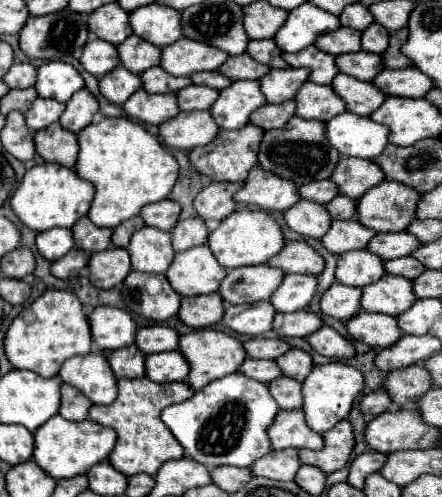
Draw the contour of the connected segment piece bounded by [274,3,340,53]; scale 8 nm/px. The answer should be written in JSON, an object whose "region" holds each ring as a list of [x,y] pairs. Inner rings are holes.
{"region":[[[304,3],[290,11],[288,19],[274,35],[274,41],[284,53],[298,53],[302,47],[312,45],[318,35],[338,27],[340,21],[336,15],[330,15],[312,3]]]}

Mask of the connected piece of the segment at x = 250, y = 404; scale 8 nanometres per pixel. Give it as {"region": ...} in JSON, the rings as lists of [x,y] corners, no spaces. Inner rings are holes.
{"region":[[[240,373],[226,375],[208,383],[202,391],[194,393],[188,401],[170,405],[162,411],[162,421],[184,447],[186,455],[208,469],[220,465],[250,467],[256,459],[270,451],[266,427],[278,413],[276,401],[270,397],[268,387],[260,381],[242,377]],[[232,433],[232,447],[230,447]]]}

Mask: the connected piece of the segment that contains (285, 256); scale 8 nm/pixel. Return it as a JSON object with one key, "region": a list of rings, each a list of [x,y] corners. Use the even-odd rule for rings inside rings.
{"region":[[[288,241],[284,249],[268,261],[270,267],[282,269],[288,273],[306,273],[318,275],[324,269],[322,257],[304,241]]]}

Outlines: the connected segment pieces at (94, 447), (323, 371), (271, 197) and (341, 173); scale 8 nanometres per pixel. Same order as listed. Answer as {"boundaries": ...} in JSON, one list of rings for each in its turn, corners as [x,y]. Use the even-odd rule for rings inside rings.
{"boundaries":[[[[60,415],[50,417],[34,431],[34,461],[56,481],[84,475],[92,465],[104,461],[116,445],[116,431],[94,421],[66,421]]],[[[344,363],[316,365],[310,371],[310,375],[306,377],[306,381],[302,383],[302,397],[304,397],[302,411],[306,417],[306,425],[316,433],[324,433],[324,431],[332,429],[338,421],[348,417],[352,403],[362,387],[364,387],[364,377],[354,367],[348,367]]],[[[260,167],[250,171],[242,189],[234,195],[236,203],[254,205],[262,211],[286,211],[298,199],[298,191],[292,181],[280,179]]],[[[340,157],[332,177],[330,177],[342,195],[350,199],[360,199],[370,187],[384,181],[382,169],[374,161],[356,159],[356,157]]]]}

